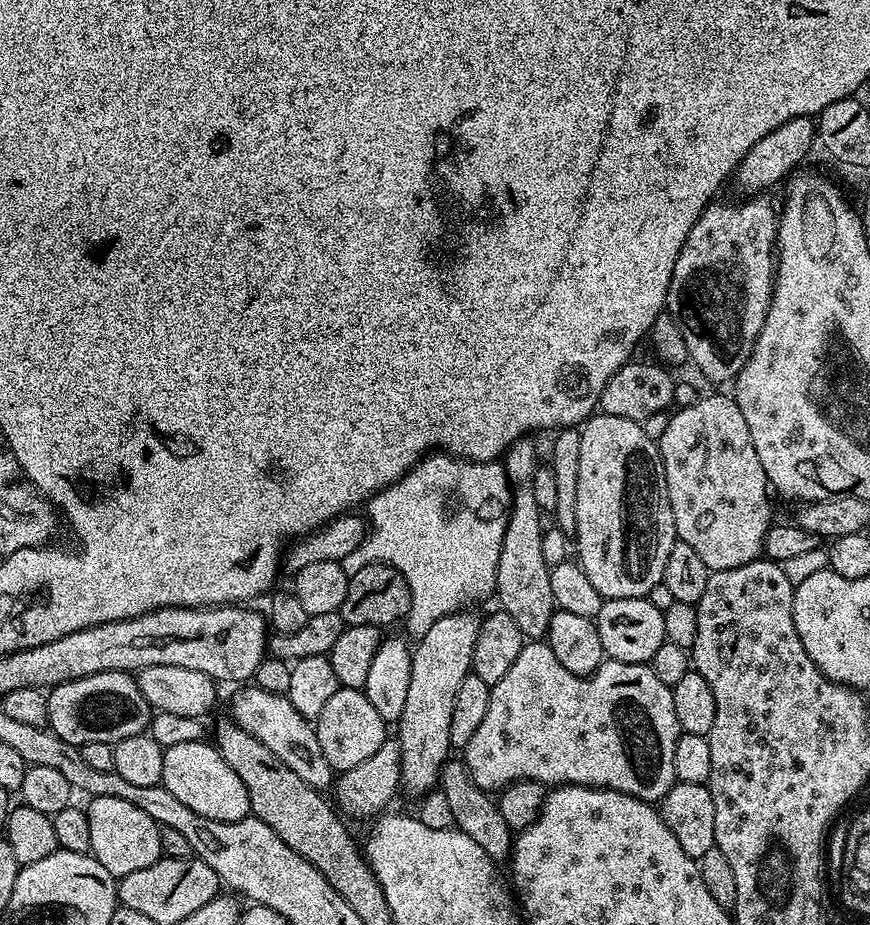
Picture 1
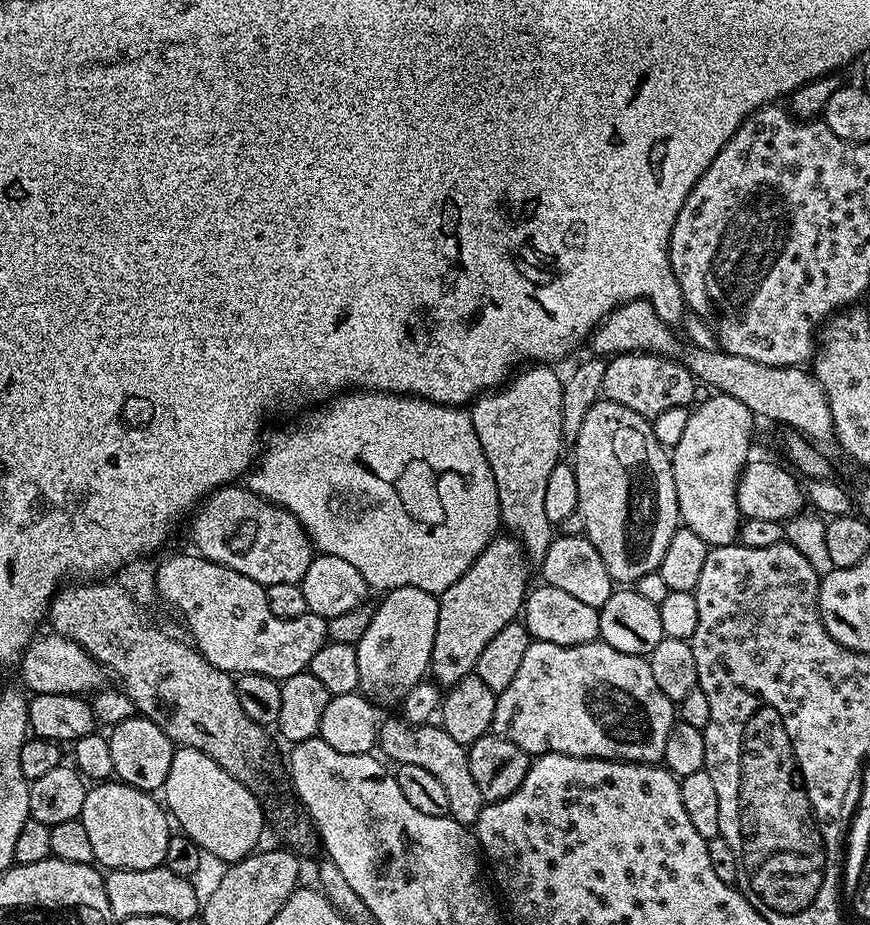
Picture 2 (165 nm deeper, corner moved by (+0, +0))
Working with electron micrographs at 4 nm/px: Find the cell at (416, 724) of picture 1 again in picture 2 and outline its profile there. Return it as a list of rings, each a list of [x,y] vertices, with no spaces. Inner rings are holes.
[[[498,534],[478,554],[478,558],[450,586],[439,593],[438,630],[434,630],[434,650],[430,665],[431,677],[440,686],[451,686],[462,678],[473,675],[482,649],[490,638],[502,630],[502,626],[513,623],[521,615],[525,599],[530,591],[528,584],[527,557],[510,534]]]

